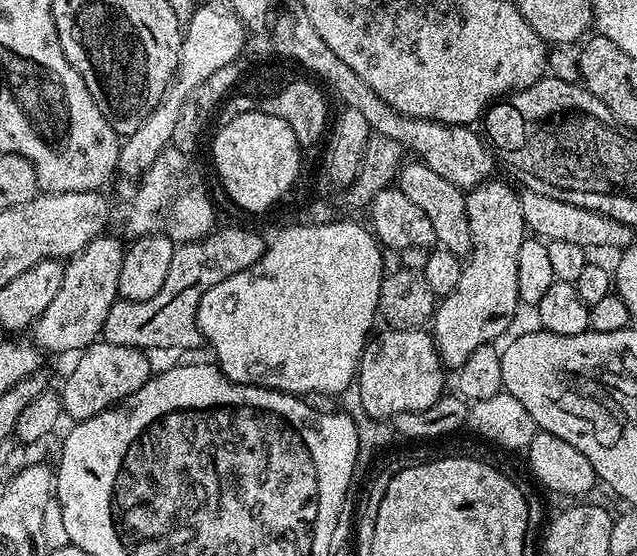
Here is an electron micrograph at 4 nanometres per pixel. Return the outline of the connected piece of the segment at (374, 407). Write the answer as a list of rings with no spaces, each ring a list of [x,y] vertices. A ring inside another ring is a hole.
[[[426,328],[387,329],[380,337],[372,336],[359,357],[357,384],[361,403],[368,415],[376,419],[391,419],[405,411],[425,411],[425,407],[433,407],[444,396],[443,372],[439,348]]]

